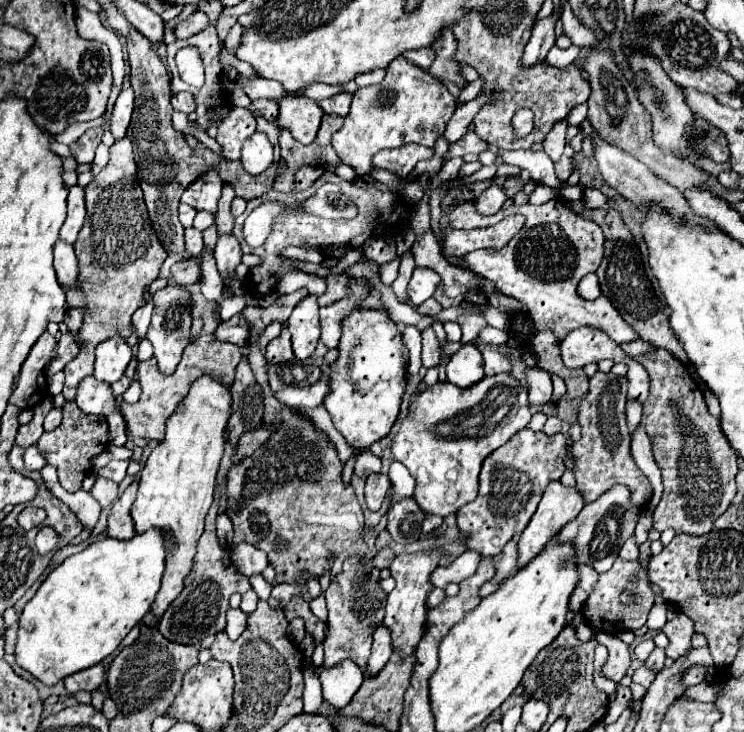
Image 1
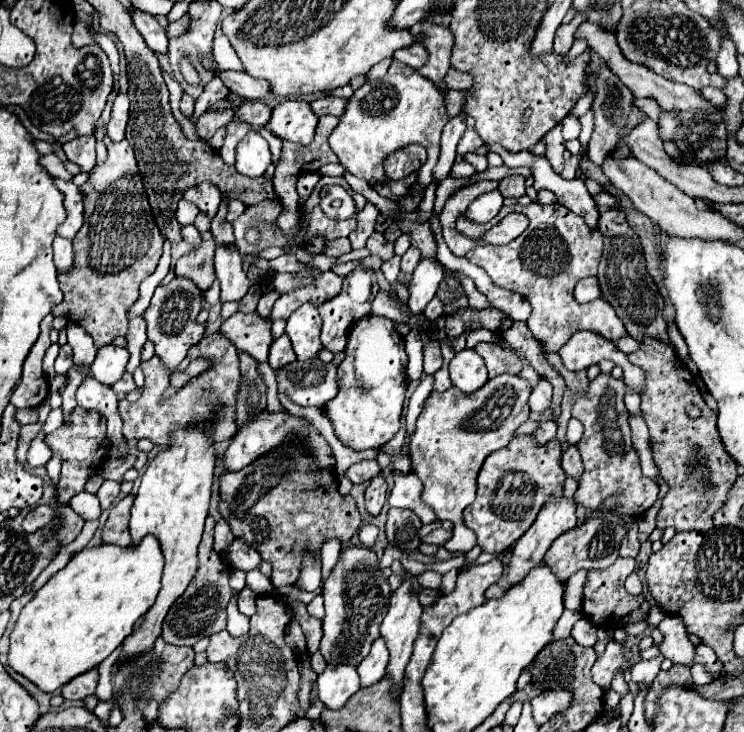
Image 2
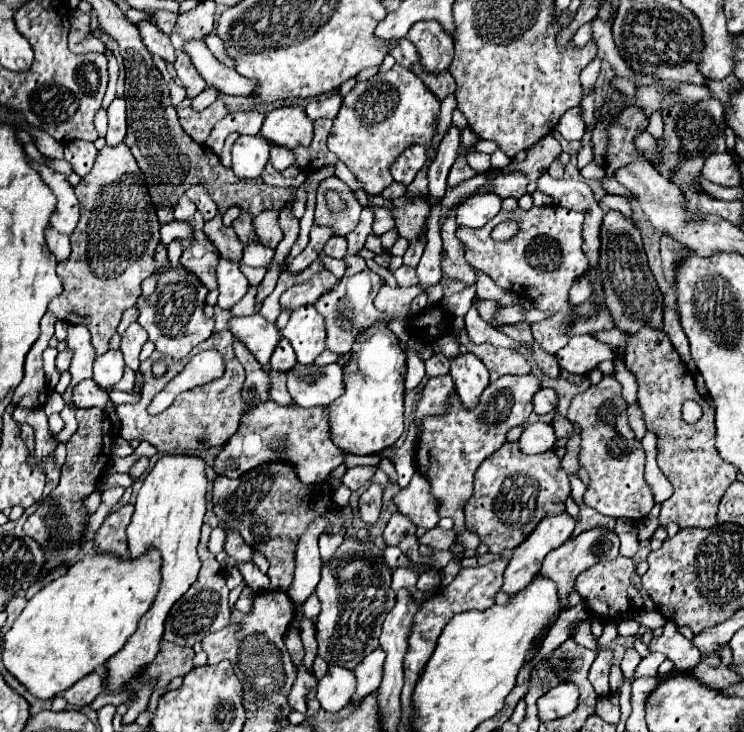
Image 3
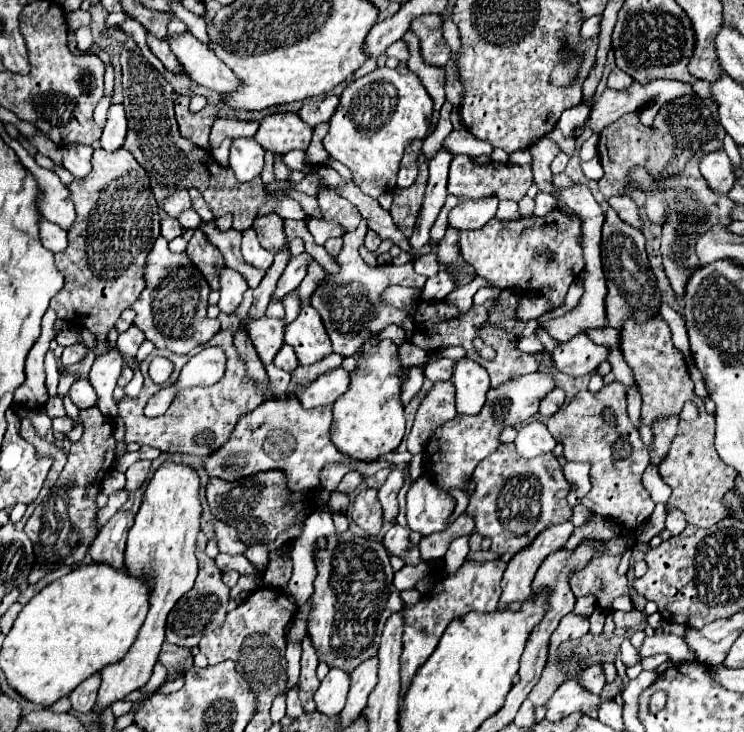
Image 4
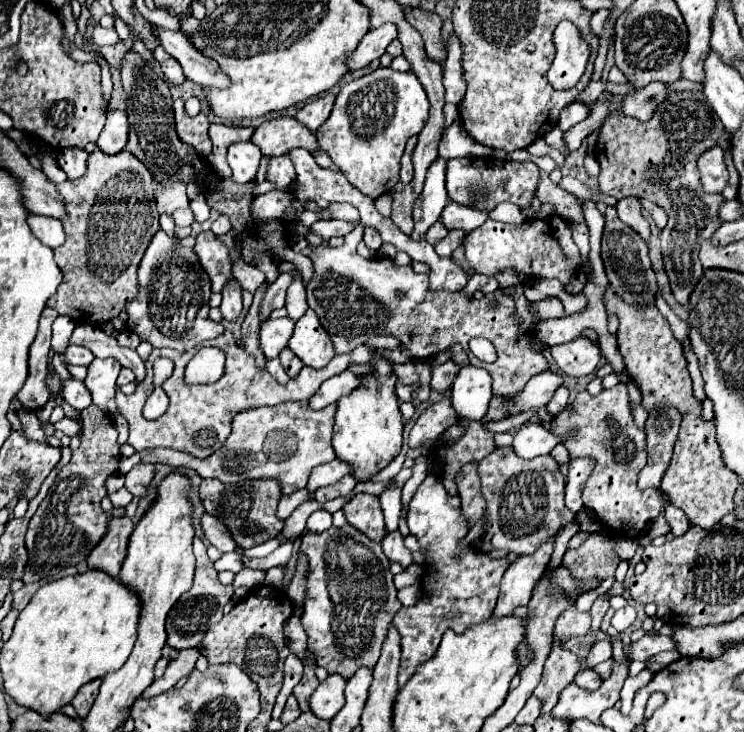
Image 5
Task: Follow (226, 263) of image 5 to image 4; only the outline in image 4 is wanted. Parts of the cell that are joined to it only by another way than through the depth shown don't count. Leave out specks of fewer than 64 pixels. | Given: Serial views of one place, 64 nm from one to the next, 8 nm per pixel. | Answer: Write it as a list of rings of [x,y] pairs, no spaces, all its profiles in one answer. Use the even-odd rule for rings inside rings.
[[[202,230],[194,232],[194,236],[186,248],[186,254],[192,258],[192,262],[196,262],[198,270],[204,274],[210,288],[218,290],[220,288],[218,278],[220,278],[222,268],[226,266],[224,256],[220,254],[220,250],[214,244],[210,244],[208,236]]]

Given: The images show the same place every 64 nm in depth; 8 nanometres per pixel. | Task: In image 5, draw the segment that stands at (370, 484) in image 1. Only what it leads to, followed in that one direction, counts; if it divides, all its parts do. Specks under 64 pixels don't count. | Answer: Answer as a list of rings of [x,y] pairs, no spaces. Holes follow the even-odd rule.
[[[354,494],[344,506],[342,512],[346,520],[356,526],[360,532],[364,532],[370,540],[382,542],[386,536],[384,516],[380,508],[380,500],[370,494]]]

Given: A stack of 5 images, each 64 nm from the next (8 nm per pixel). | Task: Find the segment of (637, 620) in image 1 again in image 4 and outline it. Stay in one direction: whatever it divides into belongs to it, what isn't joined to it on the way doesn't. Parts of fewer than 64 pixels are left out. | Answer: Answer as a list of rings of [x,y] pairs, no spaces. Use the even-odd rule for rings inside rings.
[[[602,554],[592,558],[584,568],[576,570],[570,576],[570,588],[574,596],[596,594],[598,606],[604,610],[610,610],[614,598],[628,594],[626,576],[618,576],[616,572],[618,562],[620,562],[620,556]]]

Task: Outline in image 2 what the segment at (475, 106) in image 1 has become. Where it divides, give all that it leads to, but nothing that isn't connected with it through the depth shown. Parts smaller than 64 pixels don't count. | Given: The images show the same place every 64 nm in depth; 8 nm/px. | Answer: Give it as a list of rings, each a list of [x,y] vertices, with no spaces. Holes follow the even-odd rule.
[[[454,116],[446,126],[444,126],[444,132],[442,132],[442,150],[440,150],[440,158],[438,158],[438,164],[434,166],[432,170],[432,182],[440,184],[448,174],[450,174],[450,168],[454,164],[454,158],[456,158],[456,146],[462,138],[466,130],[466,124],[460,116]]]

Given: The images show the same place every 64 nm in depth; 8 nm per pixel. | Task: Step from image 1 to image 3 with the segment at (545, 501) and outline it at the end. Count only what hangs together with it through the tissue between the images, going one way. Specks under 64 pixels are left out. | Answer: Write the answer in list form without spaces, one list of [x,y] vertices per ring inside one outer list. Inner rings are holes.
[[[566,512],[556,518],[546,518],[544,522],[540,522],[540,528],[532,532],[532,538],[528,538],[528,542],[522,542],[514,550],[504,572],[502,590],[508,596],[520,594],[538,574],[544,556],[556,546],[562,546],[572,536],[574,526],[576,522]]]

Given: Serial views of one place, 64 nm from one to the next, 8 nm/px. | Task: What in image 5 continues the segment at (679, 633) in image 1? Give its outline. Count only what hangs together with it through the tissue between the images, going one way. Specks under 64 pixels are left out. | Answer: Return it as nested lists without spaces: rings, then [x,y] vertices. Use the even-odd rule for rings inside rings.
[[[642,636],[636,642],[630,642],[628,646],[624,646],[624,656],[628,656],[628,660],[642,660],[646,662],[650,656],[664,652],[664,650],[674,650],[674,642],[670,636]]]

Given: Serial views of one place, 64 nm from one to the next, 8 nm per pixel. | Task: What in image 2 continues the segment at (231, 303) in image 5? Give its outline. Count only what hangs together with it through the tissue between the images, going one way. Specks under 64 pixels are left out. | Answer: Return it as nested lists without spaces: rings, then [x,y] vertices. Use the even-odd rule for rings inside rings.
[[[216,248],[216,278],[220,282],[220,302],[238,302],[246,296],[250,282],[242,270],[242,256],[238,250]]]

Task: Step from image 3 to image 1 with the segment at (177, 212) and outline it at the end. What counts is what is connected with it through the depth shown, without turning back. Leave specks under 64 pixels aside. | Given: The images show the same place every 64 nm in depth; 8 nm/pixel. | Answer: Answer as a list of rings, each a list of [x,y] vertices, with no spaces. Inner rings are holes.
[[[180,204],[178,206],[178,218],[180,218],[180,224],[184,226],[184,228],[190,228],[192,226],[192,220],[194,220],[194,216],[196,216],[196,208],[192,208],[192,206],[188,206],[188,204]]]

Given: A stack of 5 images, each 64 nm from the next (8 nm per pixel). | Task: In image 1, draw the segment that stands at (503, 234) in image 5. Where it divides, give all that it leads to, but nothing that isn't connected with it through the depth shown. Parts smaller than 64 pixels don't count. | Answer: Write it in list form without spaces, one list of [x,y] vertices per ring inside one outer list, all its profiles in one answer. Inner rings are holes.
[[[550,200],[542,206],[510,206],[492,216],[480,216],[476,214],[472,202],[464,202],[452,208],[448,214],[442,214],[440,224],[442,230],[446,230],[448,222],[452,228],[472,230],[492,226],[508,214],[524,214],[526,226],[500,250],[486,248],[468,252],[464,260],[476,274],[488,278],[498,290],[506,290],[506,294],[522,300],[528,306],[528,318],[532,328],[552,330],[556,342],[562,342],[572,330],[580,326],[598,328],[618,344],[636,340],[636,332],[620,318],[608,298],[600,296],[588,302],[578,296],[578,282],[600,266],[604,252],[604,234],[600,226],[596,226],[596,222],[572,212],[564,202]]]

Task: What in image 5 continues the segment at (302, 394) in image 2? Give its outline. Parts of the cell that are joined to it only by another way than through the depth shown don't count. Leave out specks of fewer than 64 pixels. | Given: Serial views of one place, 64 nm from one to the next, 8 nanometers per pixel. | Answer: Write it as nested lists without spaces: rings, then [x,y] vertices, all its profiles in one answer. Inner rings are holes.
[[[342,372],[342,374],[338,374],[338,376],[332,376],[332,378],[328,378],[328,380],[320,386],[318,394],[314,394],[314,396],[310,398],[310,406],[316,408],[316,410],[326,408],[328,404],[338,402],[342,396],[348,396],[348,394],[350,394],[352,390],[356,390],[360,384],[362,384],[362,376],[358,376],[358,374],[354,374],[354,372]]]

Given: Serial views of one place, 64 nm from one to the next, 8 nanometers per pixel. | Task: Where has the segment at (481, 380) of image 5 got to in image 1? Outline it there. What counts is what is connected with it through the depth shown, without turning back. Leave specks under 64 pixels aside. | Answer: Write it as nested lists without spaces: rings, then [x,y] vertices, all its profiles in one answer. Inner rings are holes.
[[[464,344],[448,362],[446,374],[448,382],[456,384],[458,388],[470,388],[480,382],[486,376],[480,350],[474,344]]]

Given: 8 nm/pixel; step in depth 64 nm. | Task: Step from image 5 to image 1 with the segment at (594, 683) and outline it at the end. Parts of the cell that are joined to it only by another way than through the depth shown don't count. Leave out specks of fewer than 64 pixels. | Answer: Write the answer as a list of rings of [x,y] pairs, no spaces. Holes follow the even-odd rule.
[[[604,632],[597,635],[597,641],[608,648],[608,660],[600,670],[602,676],[608,680],[614,680],[614,682],[620,682],[630,666],[628,644],[624,644],[620,638]]]

